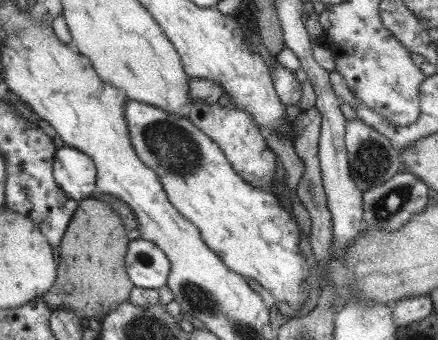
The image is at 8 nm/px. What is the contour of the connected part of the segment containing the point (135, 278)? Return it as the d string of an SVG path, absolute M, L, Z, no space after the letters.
M142 238L129 240L124 264L135 287L158 290L167 285L170 260L151 241Z

